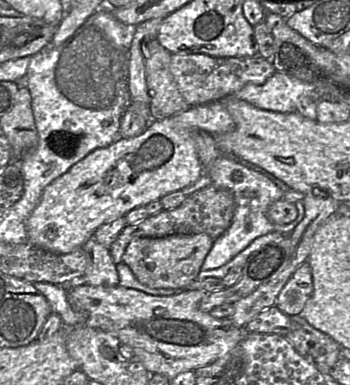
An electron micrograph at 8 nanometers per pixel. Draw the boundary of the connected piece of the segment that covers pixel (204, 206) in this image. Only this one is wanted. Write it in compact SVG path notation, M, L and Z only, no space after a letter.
M214 185L206 186L186 197L183 203L171 210L162 210L158 214L148 216L144 220L126 225L109 248L115 265L123 262L123 254L127 245L138 237L163 237L168 235L207 234L217 239L231 225L235 211L235 202L232 193L217 188Z

